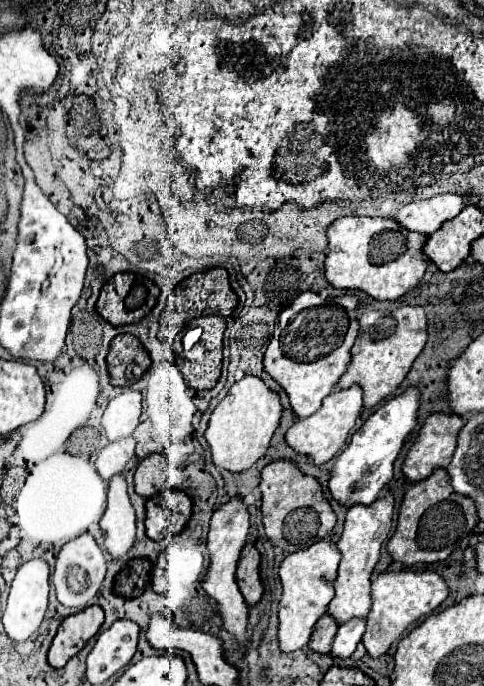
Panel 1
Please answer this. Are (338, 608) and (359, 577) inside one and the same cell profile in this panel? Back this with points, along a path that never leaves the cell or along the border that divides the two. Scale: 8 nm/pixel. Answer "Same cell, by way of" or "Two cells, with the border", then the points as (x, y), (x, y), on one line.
Same cell, by way of (348, 593)

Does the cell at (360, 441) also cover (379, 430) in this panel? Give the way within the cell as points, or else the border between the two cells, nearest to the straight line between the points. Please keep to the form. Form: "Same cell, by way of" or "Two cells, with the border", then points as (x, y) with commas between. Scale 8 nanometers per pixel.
Same cell, by way of (372, 445)

